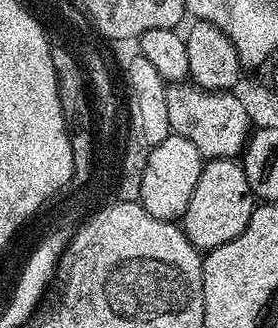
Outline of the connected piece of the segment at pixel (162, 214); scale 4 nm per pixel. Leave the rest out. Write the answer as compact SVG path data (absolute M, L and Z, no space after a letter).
M170 132L163 143L152 146L146 159L143 171L140 202L146 211L155 215L155 219L176 222L184 218L187 203L191 203L191 191L195 191L195 183L199 183L203 158L199 147L191 143L191 139L183 139L183 135Z

